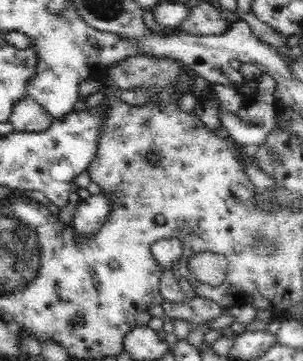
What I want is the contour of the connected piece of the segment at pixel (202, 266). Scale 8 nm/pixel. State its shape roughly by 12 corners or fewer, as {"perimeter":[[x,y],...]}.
{"perimeter":[[213,251],[188,258],[199,282],[217,288],[227,276],[227,257]]}

